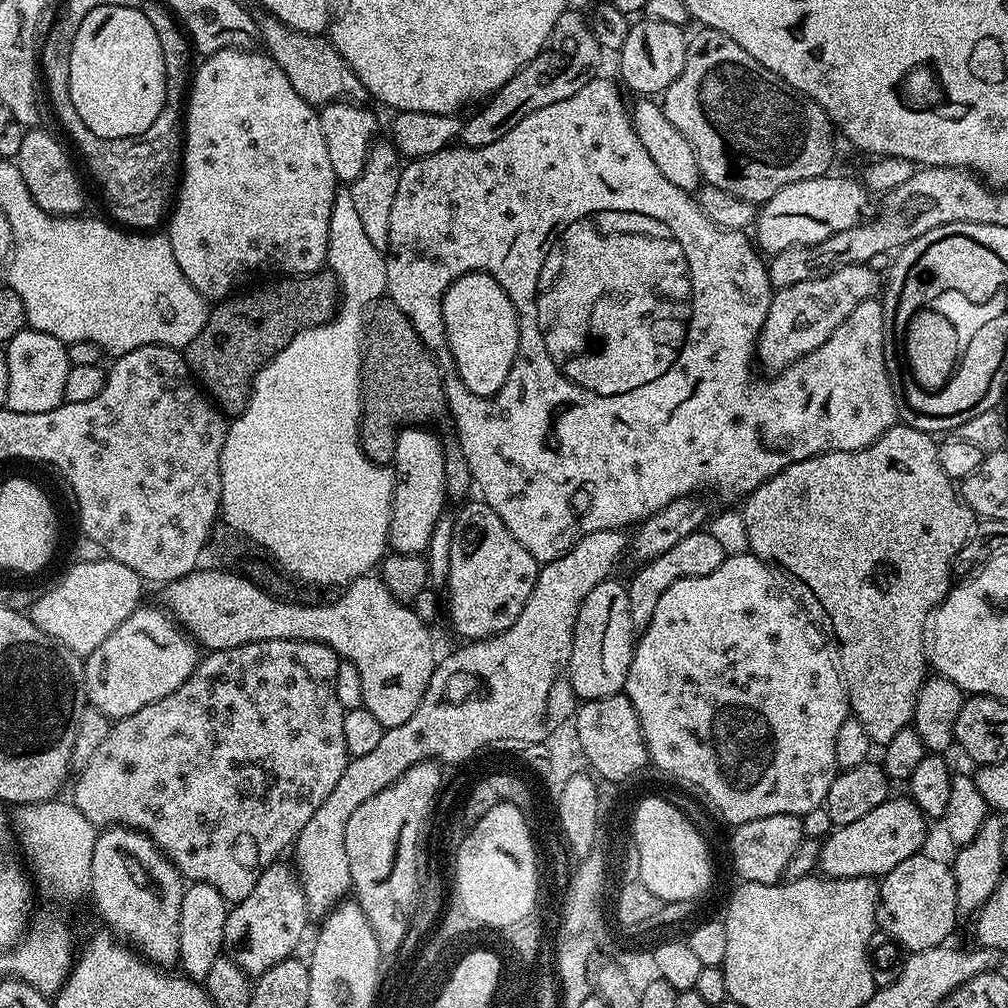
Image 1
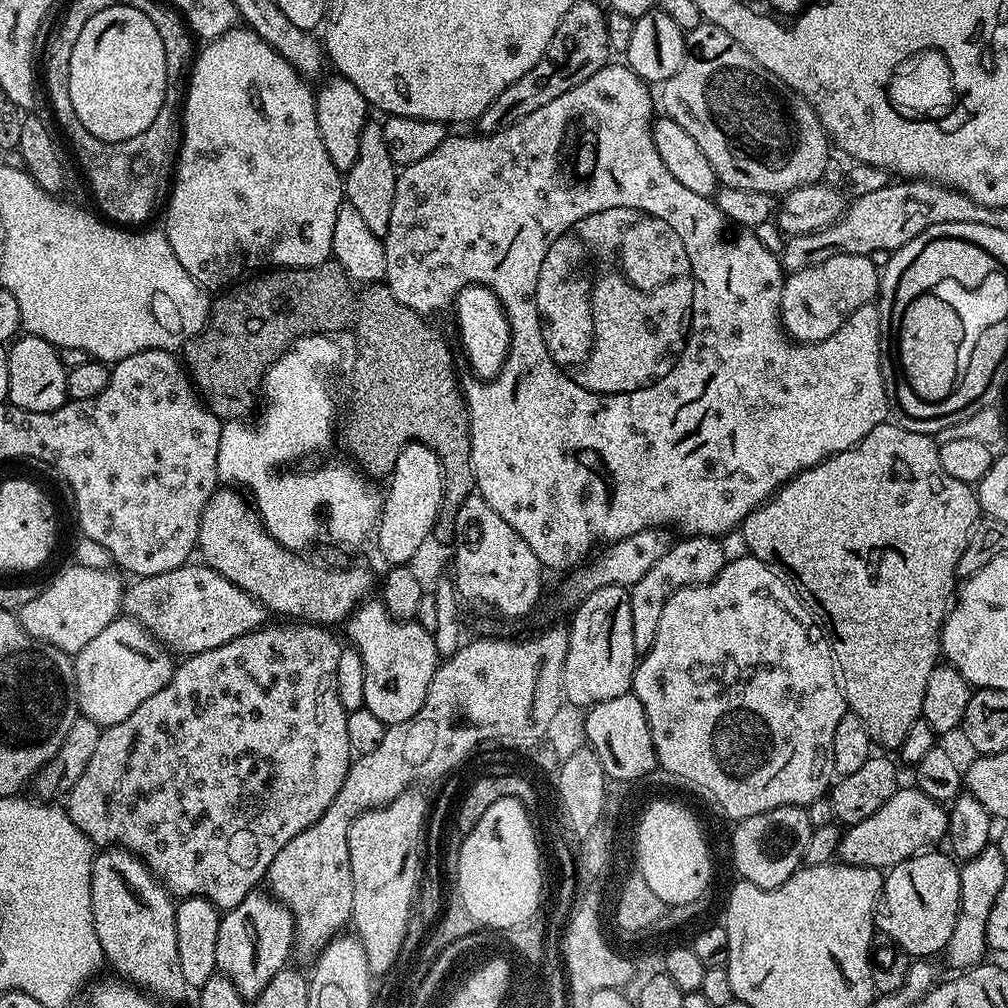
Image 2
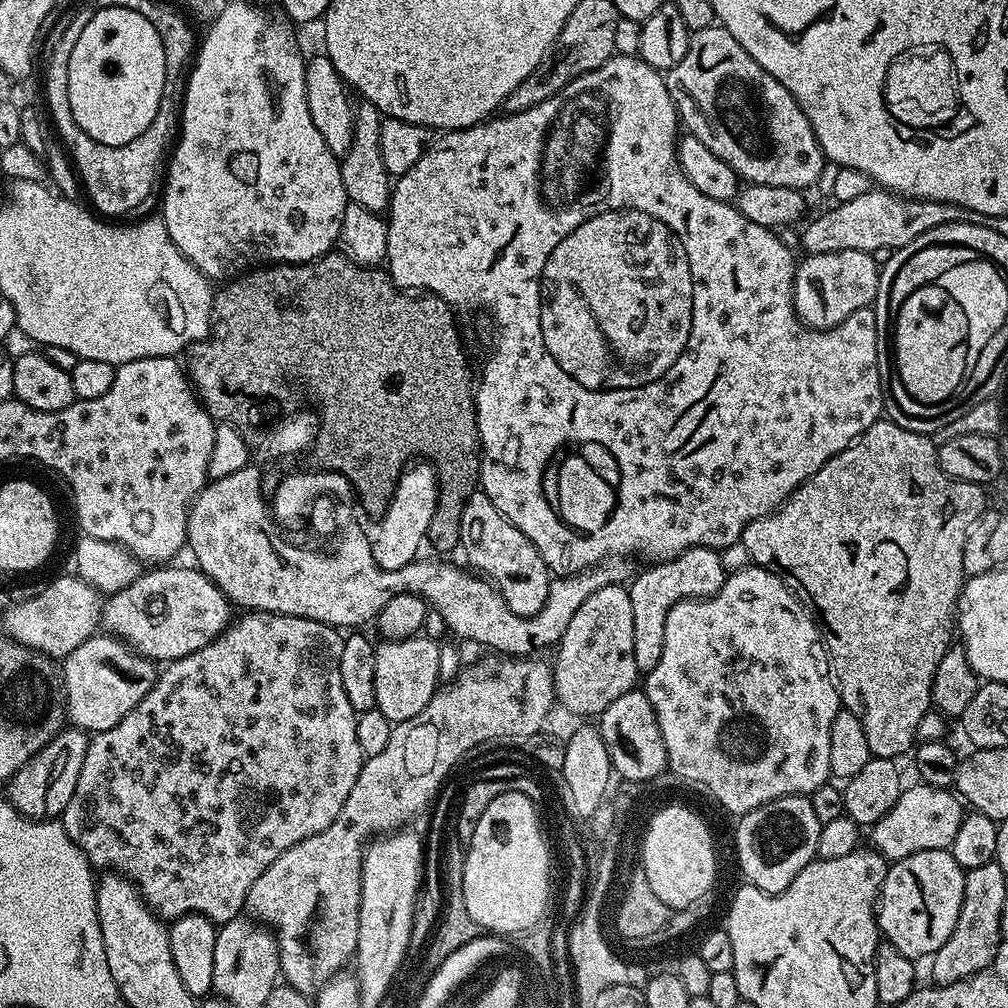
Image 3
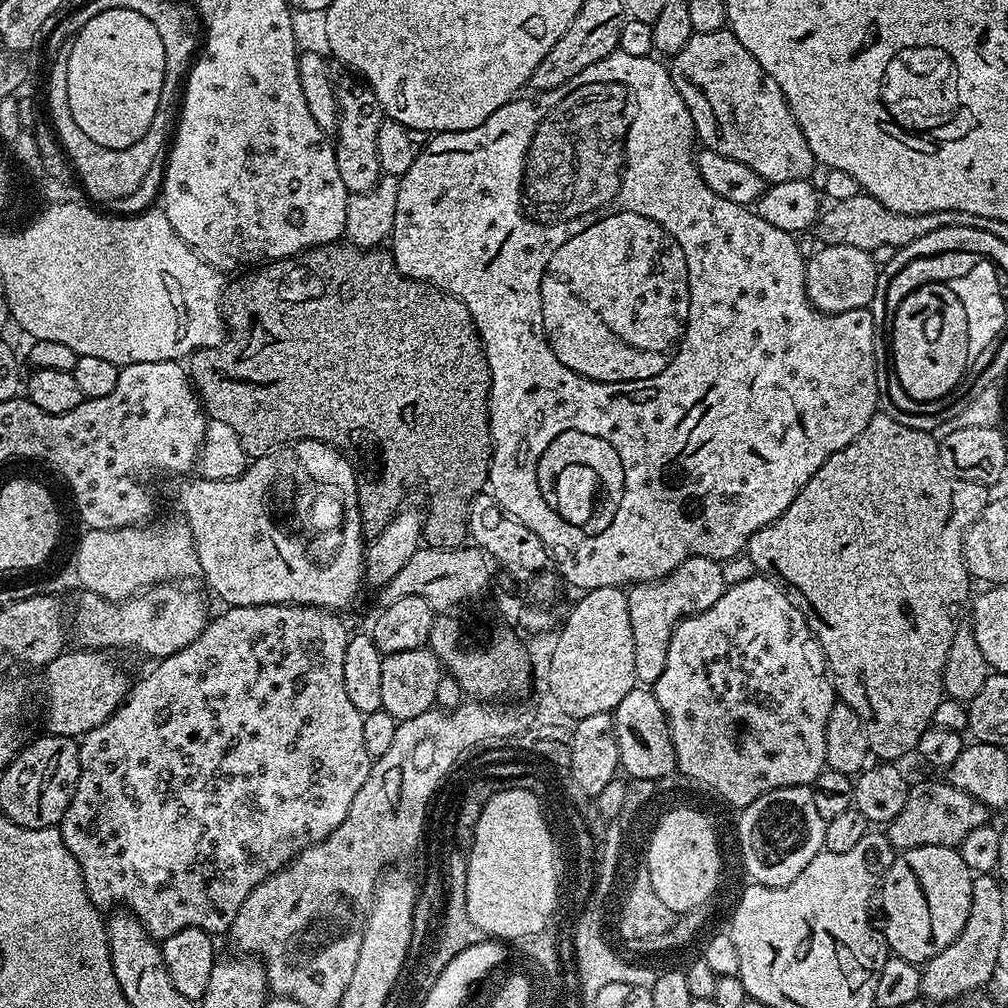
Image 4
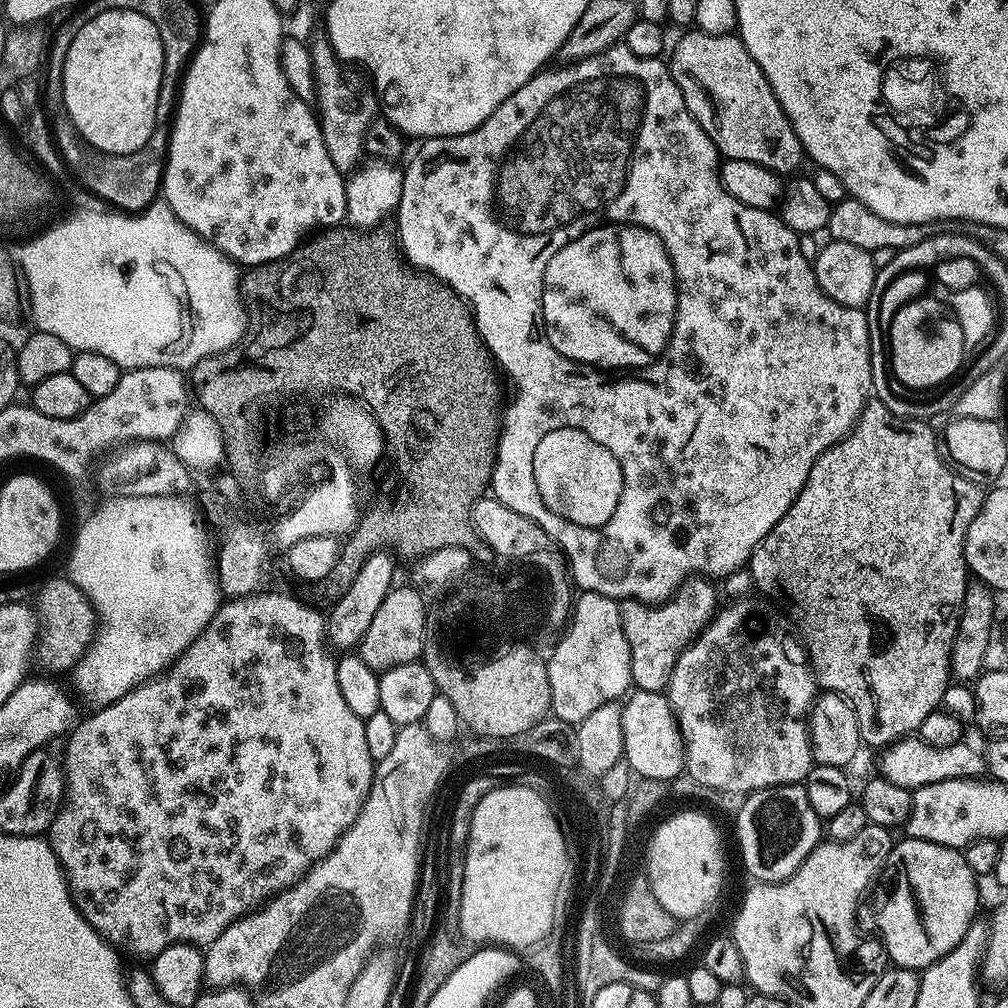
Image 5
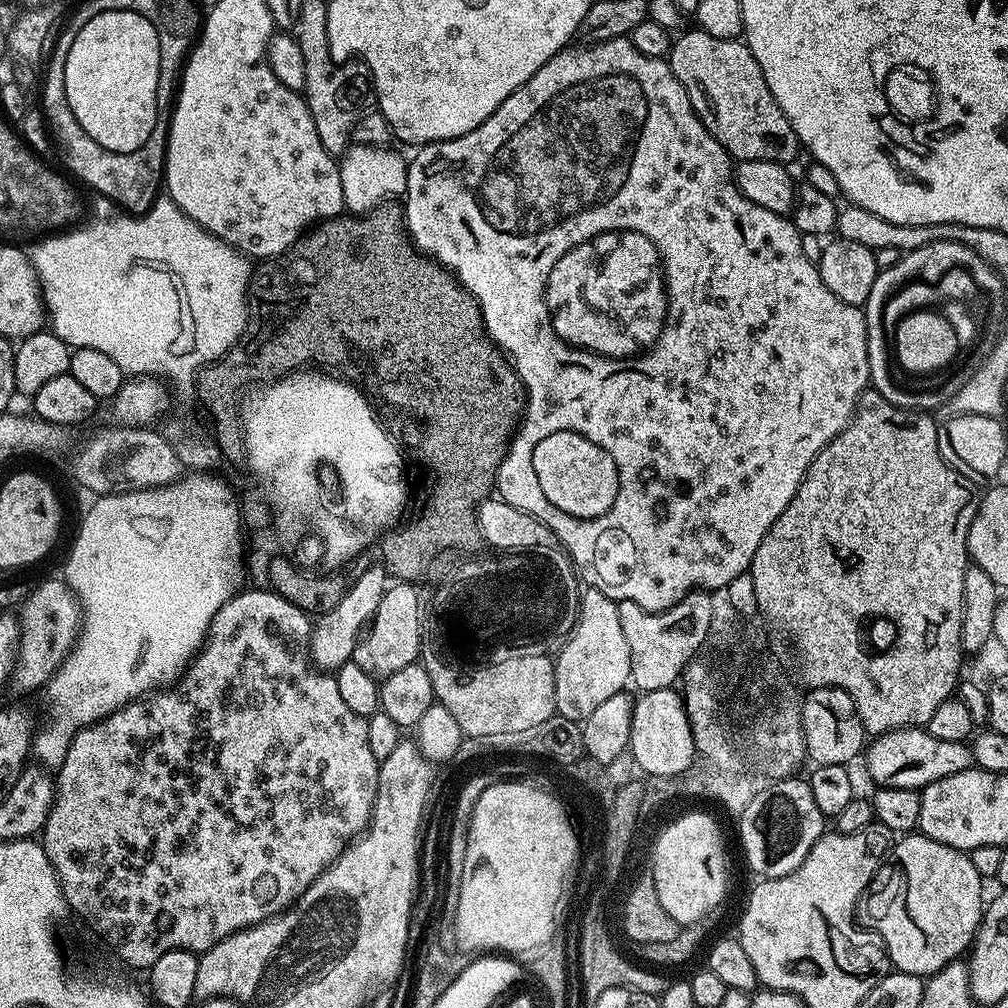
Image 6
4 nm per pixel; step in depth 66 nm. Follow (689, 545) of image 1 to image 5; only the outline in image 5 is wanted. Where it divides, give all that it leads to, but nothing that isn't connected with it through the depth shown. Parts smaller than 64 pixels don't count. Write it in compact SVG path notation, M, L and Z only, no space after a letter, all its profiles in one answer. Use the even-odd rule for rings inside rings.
M693 574L688 577L688 579L683 580L680 583L680 587L676 589L675 592L672 593L671 596L668 597L667 600L663 602L645 602L642 600L621 600L620 601L620 613L622 614L622 630L626 634L626 642L630 646L630 670L632 671L632 683L635 685L639 691L642 692L664 692L665 689L668 687L668 679L670 678L670 674L674 670L674 666L682 650L684 649L685 645L692 642L693 638L696 635L699 635L701 629L704 628L705 624L708 623L709 620L712 619L714 613L717 611L718 603L716 604L716 592L718 596L718 588L716 588L711 579L705 578L700 574Z

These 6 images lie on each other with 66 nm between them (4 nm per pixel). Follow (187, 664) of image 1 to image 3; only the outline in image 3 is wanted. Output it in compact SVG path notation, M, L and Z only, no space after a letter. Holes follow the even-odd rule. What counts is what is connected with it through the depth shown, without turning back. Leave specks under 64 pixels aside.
M97 634L86 642L82 642L78 650L70 650L70 654L63 657L62 671L67 723L71 727L81 728L90 734L116 726L151 690L158 675L153 661L145 659L135 649L129 648L119 637L110 634Z

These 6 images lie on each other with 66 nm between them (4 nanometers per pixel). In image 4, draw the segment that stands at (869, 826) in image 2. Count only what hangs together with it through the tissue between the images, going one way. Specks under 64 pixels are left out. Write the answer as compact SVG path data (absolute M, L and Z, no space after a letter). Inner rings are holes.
M924 780L921 784L913 783L909 787L906 806L902 806L902 812L898 814L898 818L894 818L886 825L886 835L893 849L903 850L918 846L956 848L962 842L962 838L970 834L970 830L976 830L978 826L989 823L990 809L985 804L978 802L970 794L958 790L953 784L940 780Z

